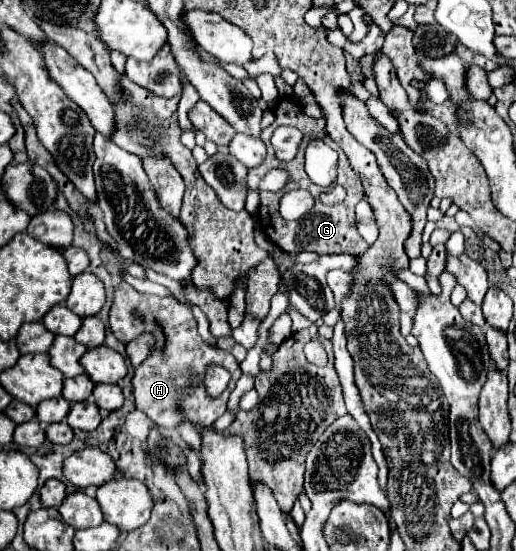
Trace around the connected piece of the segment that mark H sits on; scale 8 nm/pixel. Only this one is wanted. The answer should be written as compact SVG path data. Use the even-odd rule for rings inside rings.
M120 282L114 288L114 302L110 308L110 330L112 334L128 344L134 338L138 338L144 332L150 332L154 336L154 348L150 356L136 368L132 384L134 384L134 396L136 396L136 408L142 410L158 428L172 430L182 422L182 414L196 426L204 428L210 426L216 418L220 418L226 412L226 402L237 380L242 375L240 365L234 360L232 354L226 350L214 348L206 344L196 328L196 320L182 302L178 302L174 296L150 296L134 292L134 288L126 282ZM208 366L222 366L226 368L232 378L226 392L212 398L206 394L204 374Z

